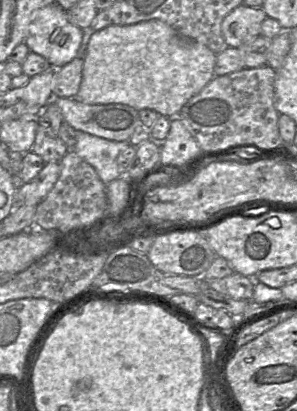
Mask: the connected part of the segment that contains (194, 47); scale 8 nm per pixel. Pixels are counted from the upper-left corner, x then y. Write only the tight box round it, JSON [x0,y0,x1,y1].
[74,20,216,118]

